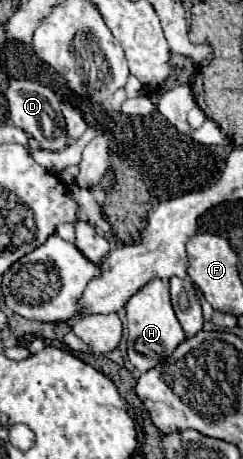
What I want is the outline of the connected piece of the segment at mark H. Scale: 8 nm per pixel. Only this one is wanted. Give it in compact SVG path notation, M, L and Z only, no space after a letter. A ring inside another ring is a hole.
M152 280L148 286L138 290L126 304L128 316L128 360L138 374L152 370L156 364L164 362L176 348L186 340L186 334L172 310L168 284L162 280Z

